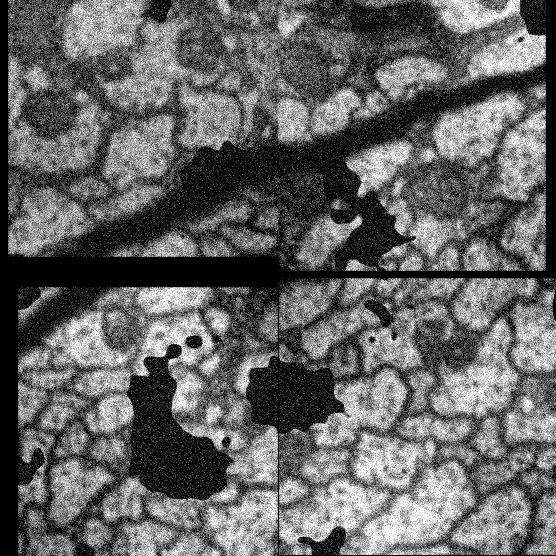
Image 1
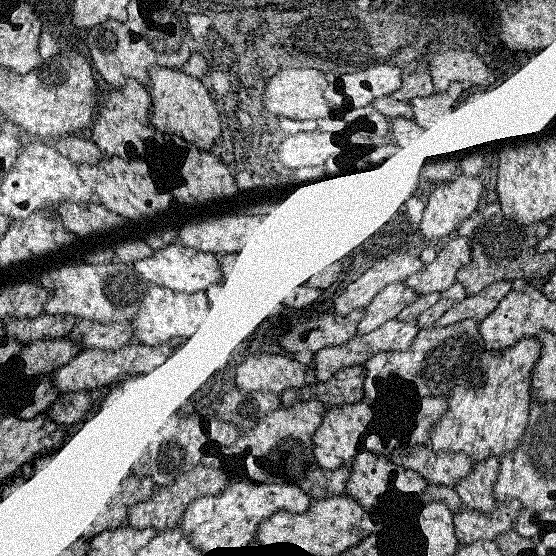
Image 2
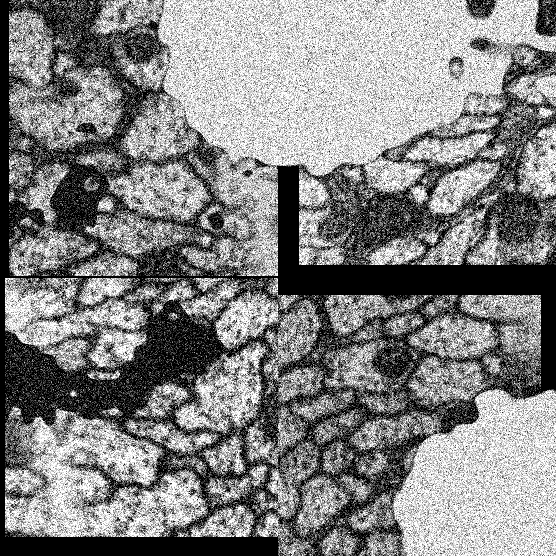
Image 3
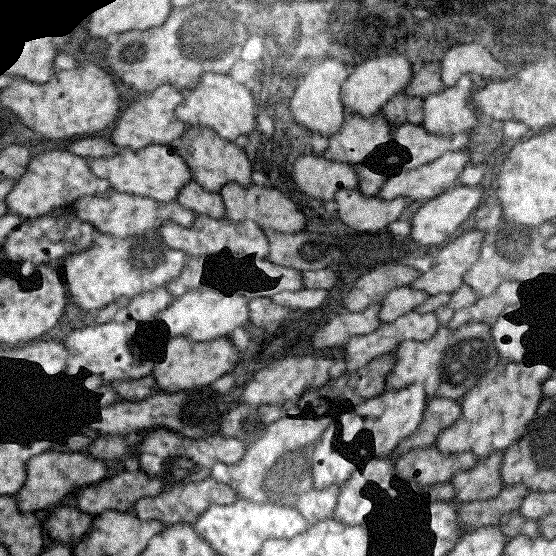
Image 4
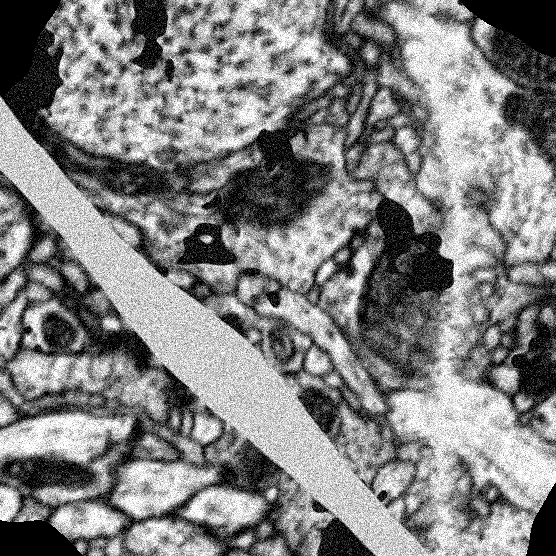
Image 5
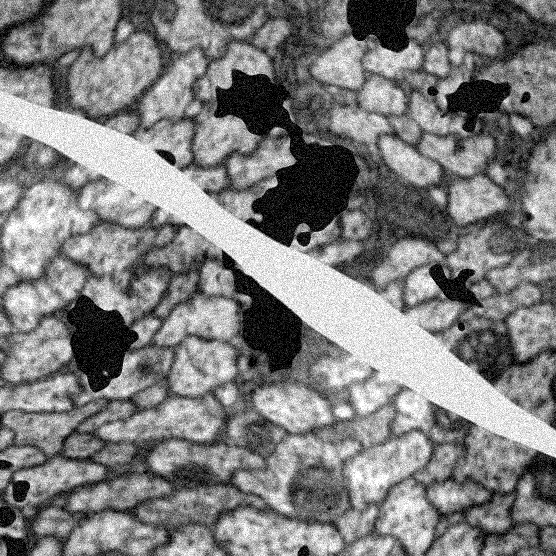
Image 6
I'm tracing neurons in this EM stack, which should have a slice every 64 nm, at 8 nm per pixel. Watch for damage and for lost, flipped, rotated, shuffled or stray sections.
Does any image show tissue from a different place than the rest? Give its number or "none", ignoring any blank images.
5

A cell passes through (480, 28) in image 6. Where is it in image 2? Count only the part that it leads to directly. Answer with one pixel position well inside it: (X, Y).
(456, 65)

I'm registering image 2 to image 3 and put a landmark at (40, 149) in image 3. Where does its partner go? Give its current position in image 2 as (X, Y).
(28, 131)

